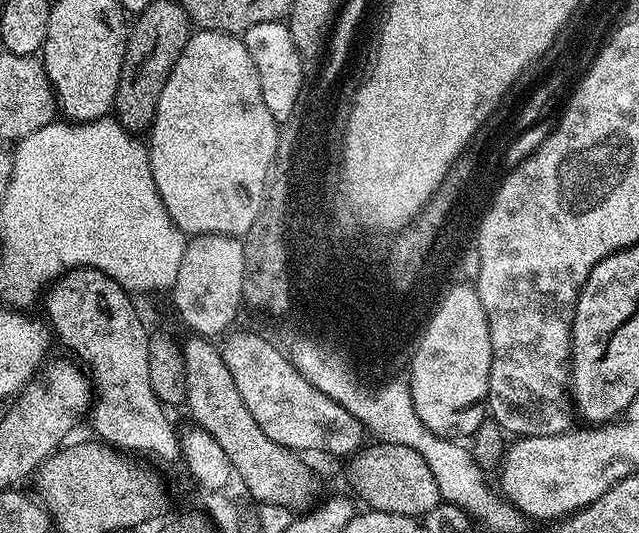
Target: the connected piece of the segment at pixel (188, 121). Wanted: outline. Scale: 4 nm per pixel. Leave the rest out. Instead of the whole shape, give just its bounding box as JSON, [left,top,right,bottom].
[147,29,278,237]

